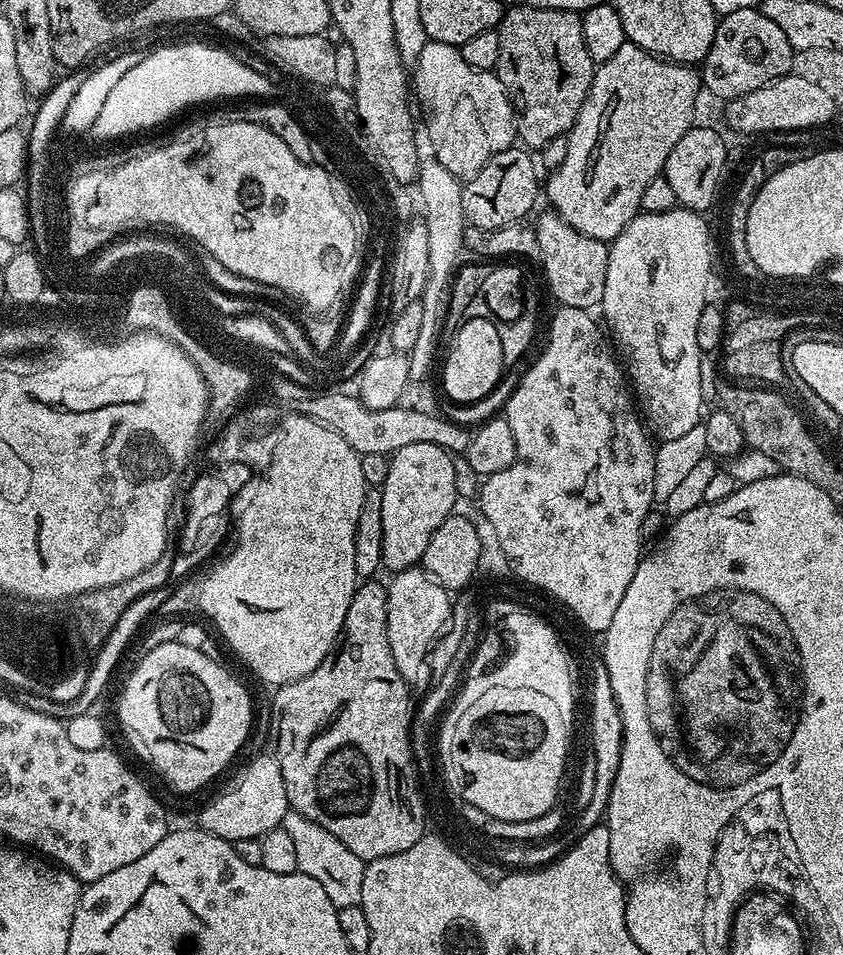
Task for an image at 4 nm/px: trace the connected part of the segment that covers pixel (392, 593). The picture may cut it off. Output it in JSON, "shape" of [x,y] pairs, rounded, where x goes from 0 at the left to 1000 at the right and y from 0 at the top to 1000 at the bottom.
{"shape":[[[502,594],[483,595],[469,600],[464,604],[465,608],[459,608],[460,629],[458,630],[458,664],[463,672],[463,685],[467,685],[467,697],[472,697],[472,706],[477,708],[485,721],[507,721],[514,715],[515,709],[509,695],[509,683],[514,675],[528,659],[533,655],[533,650],[537,648],[536,628],[533,617],[524,615],[518,607],[514,607]]]}

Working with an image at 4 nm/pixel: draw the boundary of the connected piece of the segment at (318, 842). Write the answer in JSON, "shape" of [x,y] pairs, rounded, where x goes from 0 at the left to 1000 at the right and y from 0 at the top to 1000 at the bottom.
{"shape":[[[340,850],[335,866],[349,882],[355,912],[372,919],[372,924],[377,924],[377,928],[387,932],[387,940],[391,940],[391,945],[400,953],[427,946],[433,902],[427,901],[425,894],[410,890],[410,886],[406,886],[406,882],[401,882],[401,877],[396,877],[391,869],[368,861],[352,850]]]}

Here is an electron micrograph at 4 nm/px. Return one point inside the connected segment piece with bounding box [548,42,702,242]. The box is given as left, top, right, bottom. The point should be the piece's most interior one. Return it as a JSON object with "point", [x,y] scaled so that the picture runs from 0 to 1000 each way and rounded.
{"point":[757,110]}

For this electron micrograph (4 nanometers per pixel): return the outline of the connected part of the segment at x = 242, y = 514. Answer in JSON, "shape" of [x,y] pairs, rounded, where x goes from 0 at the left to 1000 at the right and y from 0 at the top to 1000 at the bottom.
{"shape":[[[362,436],[359,440],[352,440],[346,454],[332,462],[332,467],[326,472],[325,482],[320,484],[318,491],[311,496],[304,496],[300,503],[289,507],[289,512],[278,524],[280,537],[278,543],[284,548],[285,576],[275,582],[256,602],[246,600],[242,608],[235,612],[235,637],[251,648],[251,653],[266,665],[266,670],[285,686],[285,691],[308,712],[314,712],[321,718],[343,716],[350,712],[357,712],[359,708],[367,708],[390,690],[391,684],[400,677],[408,661],[410,651],[410,639],[415,639],[415,626],[420,626],[425,604],[420,593],[420,555],[425,551],[425,538],[429,538],[429,526],[434,508],[429,501],[429,484],[427,474],[422,473],[396,450],[382,446],[375,440]]]}

